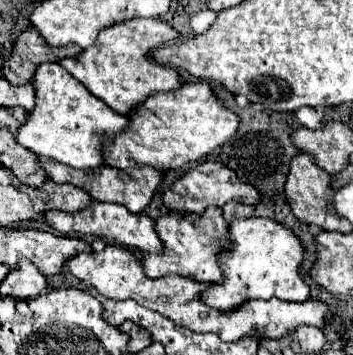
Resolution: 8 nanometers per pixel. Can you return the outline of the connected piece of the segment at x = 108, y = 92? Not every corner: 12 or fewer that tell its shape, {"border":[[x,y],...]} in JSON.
{"border":[[159,18],[105,28],[59,64],[131,116],[183,84],[151,50],[179,32]]}

